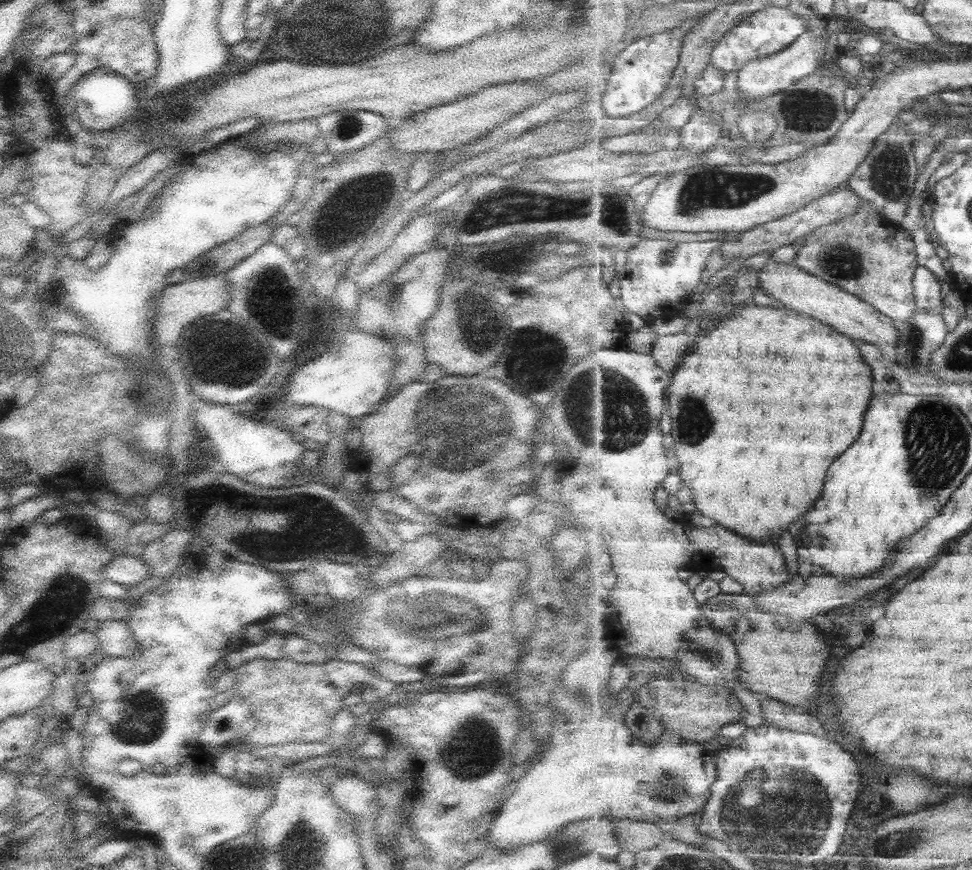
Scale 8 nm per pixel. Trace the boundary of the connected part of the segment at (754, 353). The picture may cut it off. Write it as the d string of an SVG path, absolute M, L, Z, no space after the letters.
M750 306L742 308L728 320L724 320L718 328L712 332L707 332L701 336L690 353L685 355L683 362L673 371L673 382L669 388L668 412L673 418L671 434L676 438L674 449L677 451L677 462L681 464L679 471L682 476L683 485L688 486L694 496L698 512L708 518L717 521L717 524L730 528L739 535L746 536L750 540L758 542L774 542L779 544L784 532L797 530L803 522L803 517L821 500L824 494L826 478L830 466L850 448L864 432L866 414L869 413L870 402L874 396L874 376L872 368L864 362L862 350L856 345L856 341L834 328L826 326L824 322L810 318L810 316L800 316L792 310L778 310L778 308L760 308L760 306Z

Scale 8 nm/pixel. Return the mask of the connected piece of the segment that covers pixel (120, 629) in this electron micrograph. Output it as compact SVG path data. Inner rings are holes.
M124 619L100 621L94 631L100 640L99 651L110 657L131 657L138 651L138 642Z

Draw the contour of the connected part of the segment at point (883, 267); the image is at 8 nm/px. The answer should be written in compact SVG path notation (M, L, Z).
M866 203L858 214L810 232L802 242L796 266L857 295L898 323L909 324L919 310L915 279L921 264L917 250L916 240L903 227L888 223L872 203Z

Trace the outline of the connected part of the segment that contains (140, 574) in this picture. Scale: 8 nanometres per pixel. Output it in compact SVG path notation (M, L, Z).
M129 555L114 557L100 573L103 580L112 580L126 587L134 585L148 578L152 570L142 558L135 558Z

